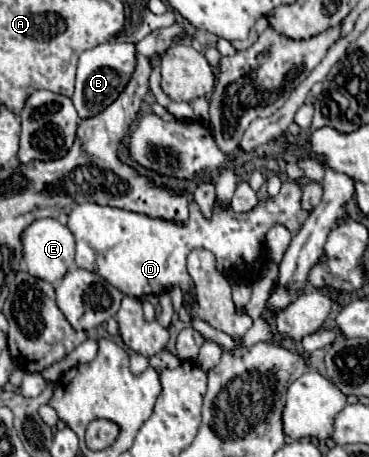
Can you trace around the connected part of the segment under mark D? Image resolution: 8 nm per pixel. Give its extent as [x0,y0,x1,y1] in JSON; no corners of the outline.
[68,181,310,299]

